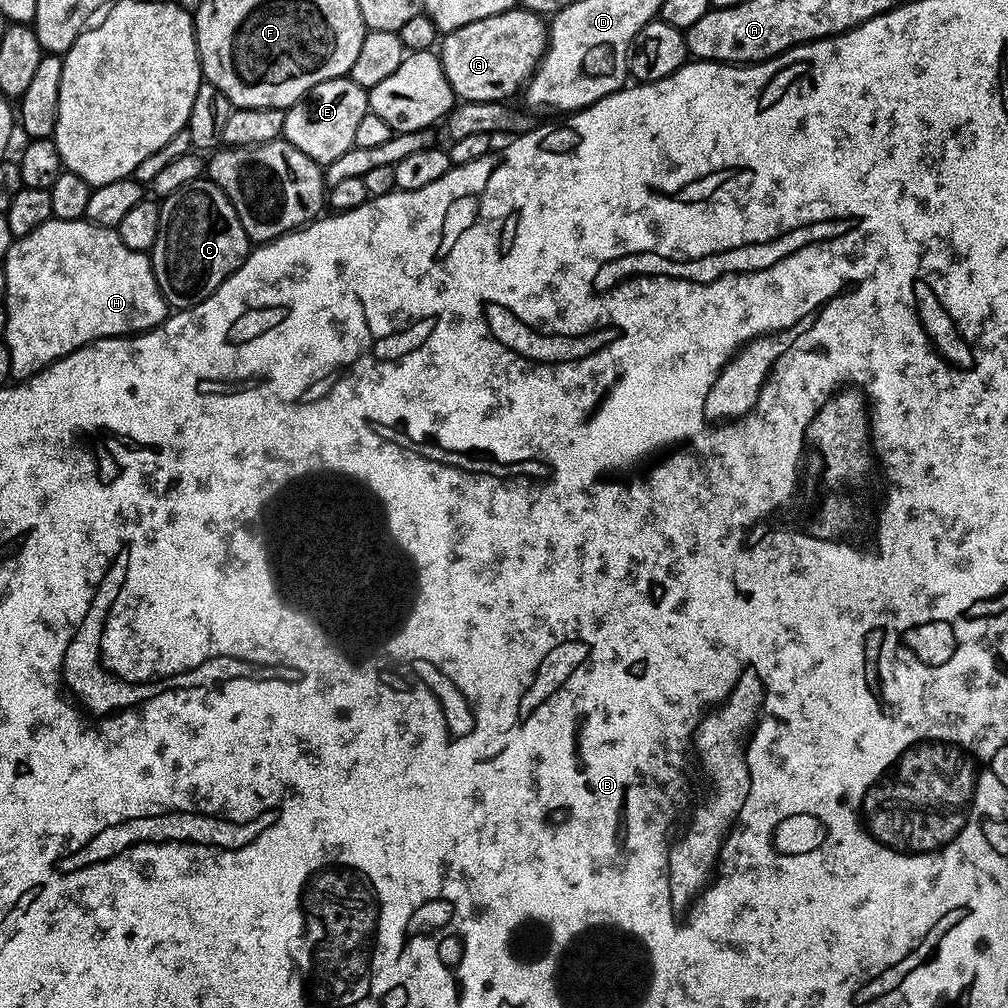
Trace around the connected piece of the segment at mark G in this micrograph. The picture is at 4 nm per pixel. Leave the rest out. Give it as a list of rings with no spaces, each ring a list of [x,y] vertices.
[[[517,6],[447,33],[439,41],[438,55],[453,93],[464,102],[507,101],[516,91],[517,95],[548,49],[548,30],[540,20],[537,13]]]

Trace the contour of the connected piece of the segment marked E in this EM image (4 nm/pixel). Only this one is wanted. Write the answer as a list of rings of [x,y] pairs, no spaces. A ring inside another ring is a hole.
[[[339,76],[314,86],[297,104],[285,111],[282,136],[289,144],[302,150],[302,154],[321,166],[327,166],[354,147],[358,122],[362,122],[369,110],[368,92],[348,76]]]

